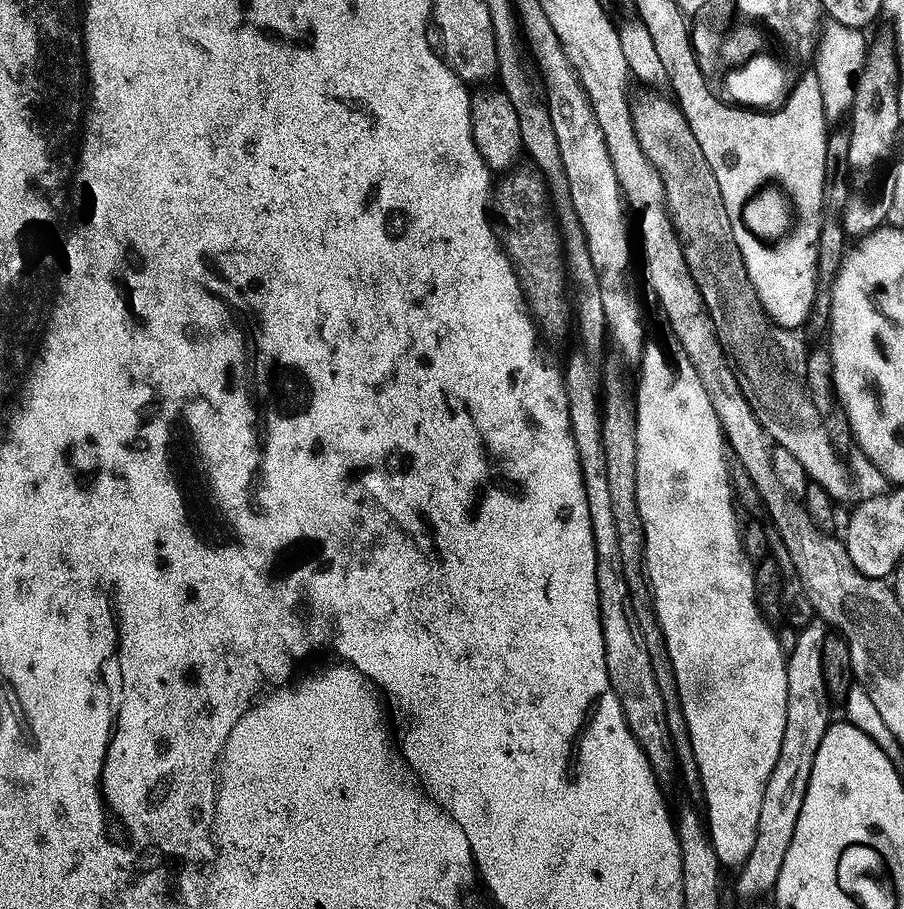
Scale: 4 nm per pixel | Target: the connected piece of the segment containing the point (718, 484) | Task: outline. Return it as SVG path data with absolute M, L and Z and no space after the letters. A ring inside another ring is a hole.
M652 342L645 343L638 372L640 372L640 381L634 384L638 514L642 518L644 531L644 571L648 574L648 588L652 592L652 613L656 616L656 626L662 637L662 648L668 651L666 664L676 680L676 692L680 695L679 713L684 718L684 726L688 730L688 743L692 745L692 756L696 759L696 769L700 773L698 788L699 791L704 791L702 812L706 817L708 839L712 841L712 848L716 851L716 857L719 858L721 865L739 866L754 847L758 806L762 802L766 778L770 778L770 770L774 770L778 750L782 747L782 730L786 722L786 670L784 669L786 655L779 649L775 631L772 628L768 629L769 621L760 613L760 608L756 604L752 577L754 564L745 554L739 540L739 526L736 520L738 508L734 503L732 480L728 476L730 456L726 451L726 439L720 429L718 414L714 414L710 394L706 394L706 386L702 386L702 378L698 378L690 361L683 358L671 360L662 345Z

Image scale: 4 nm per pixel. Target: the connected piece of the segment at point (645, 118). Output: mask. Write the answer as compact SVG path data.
M648 94L652 96L644 96L640 101L631 105L632 110L632 125L634 126L634 134L638 138L638 146L642 146L642 154L646 154L648 164L658 174L658 178L662 182L662 190L664 191L664 205L668 207L668 217L672 220L672 225L678 238L680 239L680 245L682 246L682 254L686 258L686 266L690 266L690 274L694 278L694 282L698 286L700 291L700 297L704 303L704 309L708 311L708 316L712 320L712 325L716 331L716 337L718 342L722 346L724 351L724 357L728 359L728 364L734 370L734 374L738 378L738 386L742 390L742 394L746 394L746 402L750 402L750 410L754 410L754 418L758 418L758 422L762 426L764 435L768 437L769 441L775 447L782 450L790 450L790 454L794 454L794 458L798 458L798 462L802 462L802 470L806 470L809 481L818 486L822 486L822 490L826 490L826 494L830 494L830 498L833 502L841 502L840 500L848 500L852 496L852 476L848 473L846 465L840 461L840 456L836 453L836 448L832 445L832 436L828 433L828 428L824 425L824 420L820 417L820 412L816 409L816 404L810 397L804 393L803 388L800 386L801 381L797 377L793 376L787 368L784 367L784 361L780 359L779 355L774 351L773 345L770 343L770 321L764 308L760 304L758 294L754 290L754 286L750 282L750 278L746 274L746 266L742 262L742 254L738 250L738 246L734 242L734 234L732 233L732 220L726 214L726 206L722 206L722 194L718 190L718 182L714 178L714 174L710 170L710 166L706 162L706 158L702 154L702 150L698 146L698 142L694 138L694 134L690 130L690 126L686 122L686 118L676 107L675 103L671 99L663 100L663 95L660 94Z

